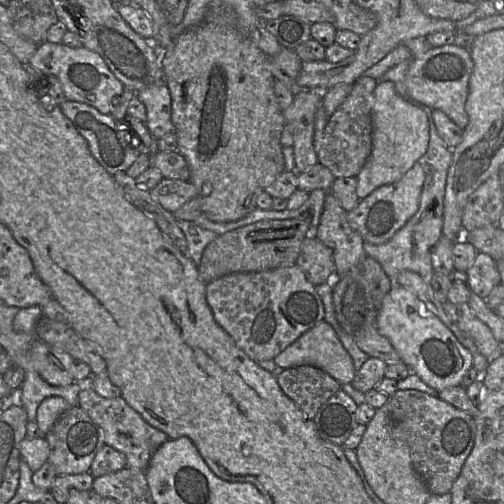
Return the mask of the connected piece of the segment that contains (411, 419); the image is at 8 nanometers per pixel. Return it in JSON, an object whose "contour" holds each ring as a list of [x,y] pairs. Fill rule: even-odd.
{"contour":[[[415,389],[398,390],[390,396],[388,405],[393,422],[392,437],[407,443],[415,472],[425,482],[431,494],[450,492],[475,442],[474,418],[439,397]]]}

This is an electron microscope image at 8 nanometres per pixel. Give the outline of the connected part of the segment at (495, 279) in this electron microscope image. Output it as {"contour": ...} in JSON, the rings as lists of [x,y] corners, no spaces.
{"contour":[[[478,252],[473,266],[467,270],[468,287],[482,299],[501,283],[496,261],[488,254]]]}

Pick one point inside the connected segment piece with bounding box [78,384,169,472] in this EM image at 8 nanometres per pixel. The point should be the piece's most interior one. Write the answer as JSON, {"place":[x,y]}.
{"place":[123,428]}

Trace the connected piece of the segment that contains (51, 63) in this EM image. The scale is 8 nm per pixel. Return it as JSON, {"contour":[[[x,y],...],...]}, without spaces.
{"contour":[[[43,42],[28,62],[44,74],[54,75],[61,83],[67,100],[86,103],[102,114],[111,114],[120,102],[123,83],[111,72],[103,58],[86,47],[69,47],[63,43]]]}

